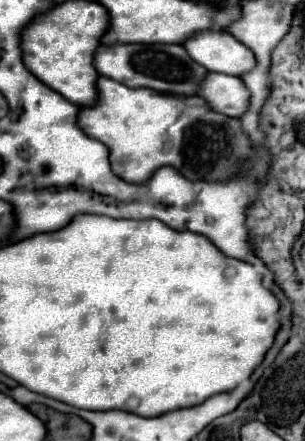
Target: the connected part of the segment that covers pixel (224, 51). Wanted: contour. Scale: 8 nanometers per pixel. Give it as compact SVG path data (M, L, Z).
M200 32L182 44L210 72L240 76L254 68L254 54L228 32Z

